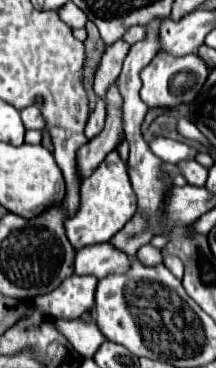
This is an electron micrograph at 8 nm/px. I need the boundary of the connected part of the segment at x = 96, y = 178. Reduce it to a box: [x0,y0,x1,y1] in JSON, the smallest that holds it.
[64,150,136,250]

